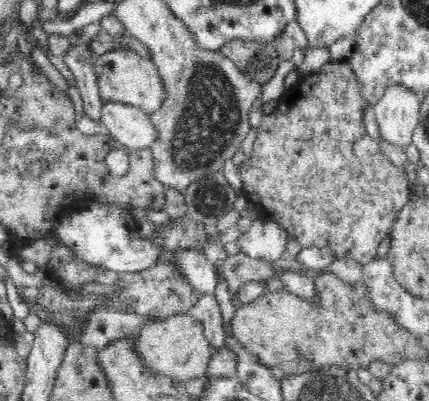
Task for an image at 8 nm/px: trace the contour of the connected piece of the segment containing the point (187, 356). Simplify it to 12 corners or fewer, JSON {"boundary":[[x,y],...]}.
{"boundary":[[178,313],[144,325],[132,353],[185,382],[212,355],[202,323]]}

